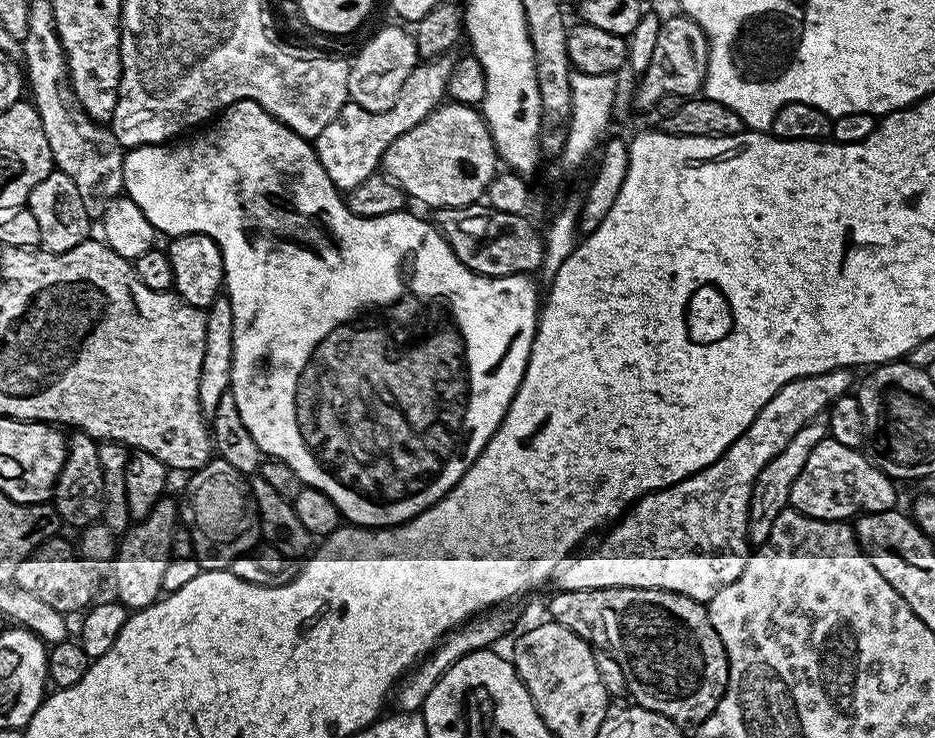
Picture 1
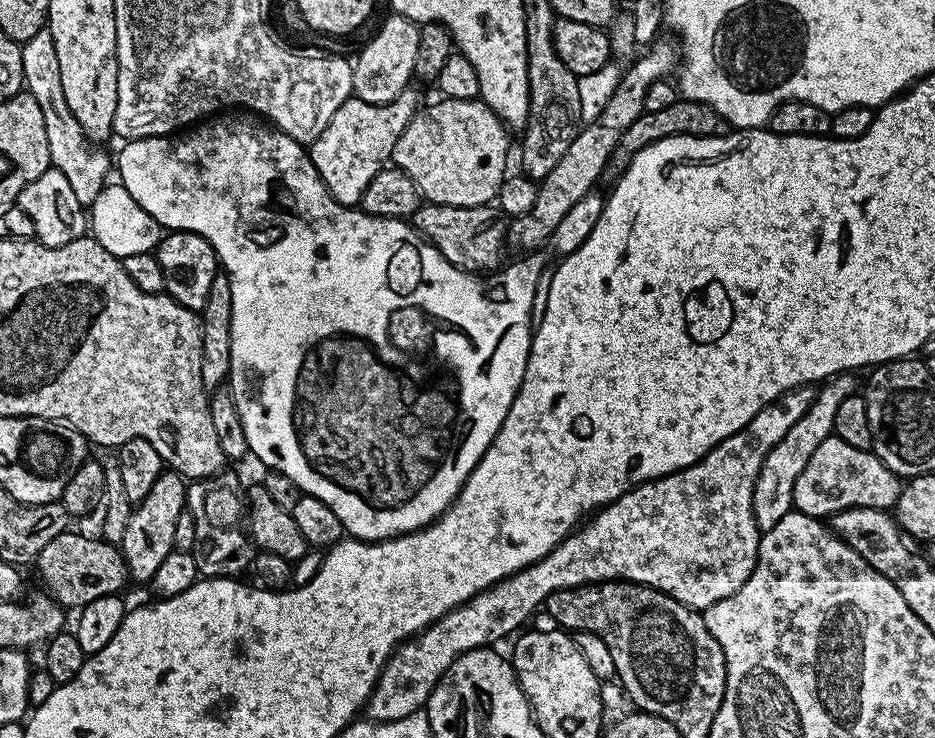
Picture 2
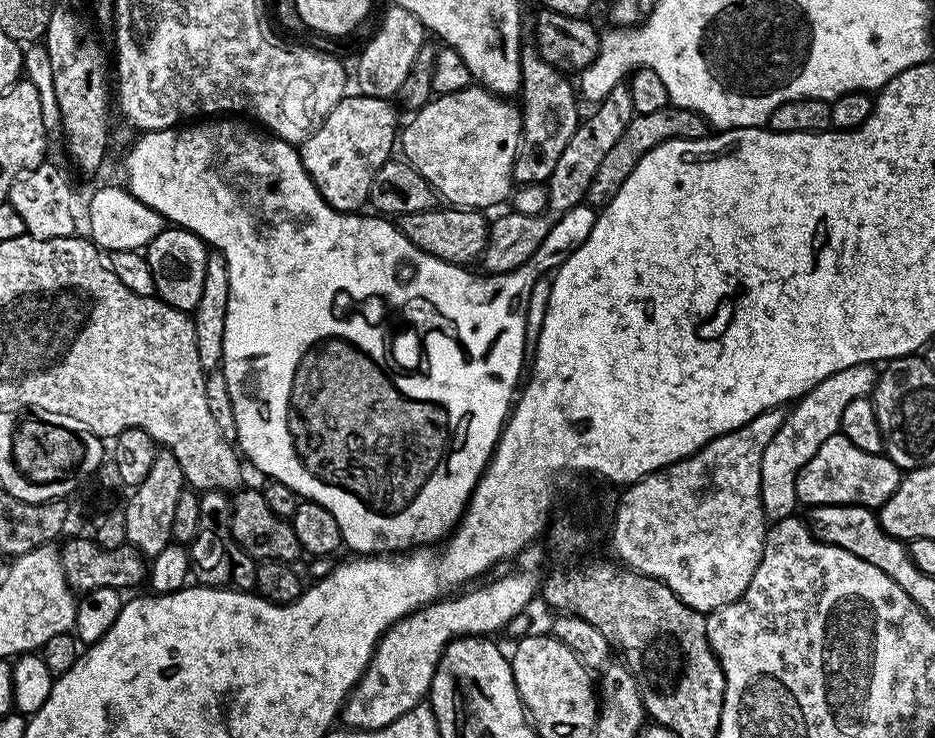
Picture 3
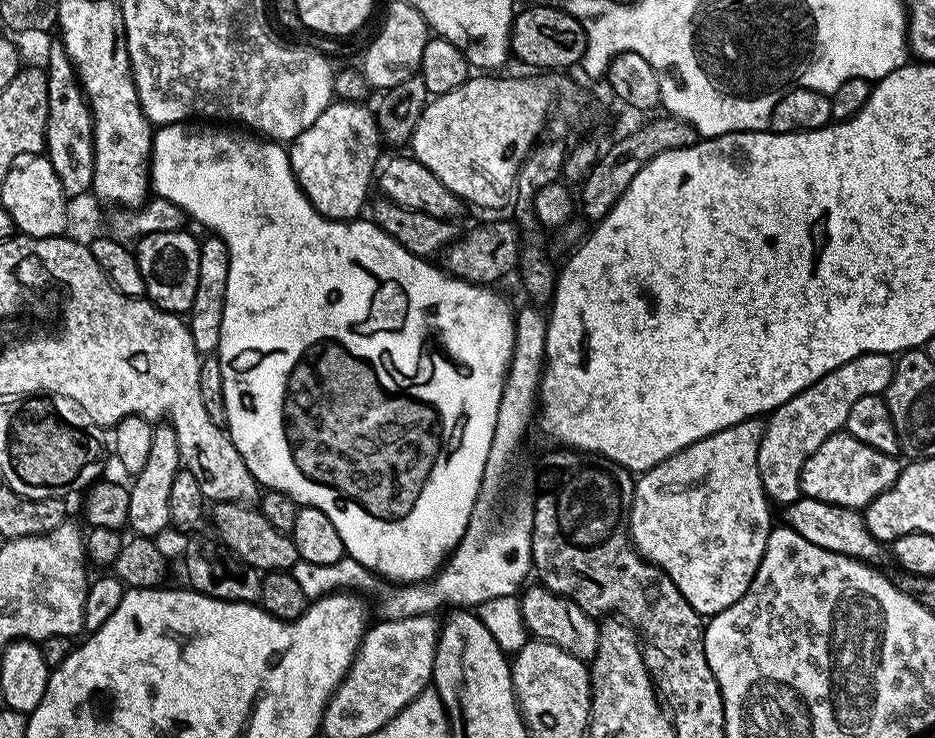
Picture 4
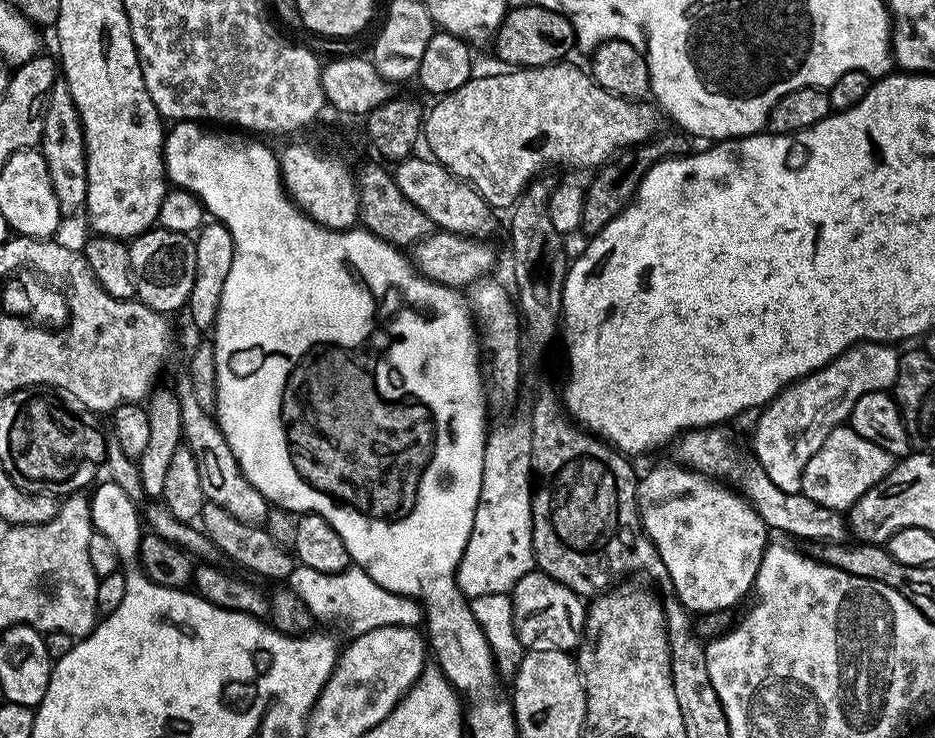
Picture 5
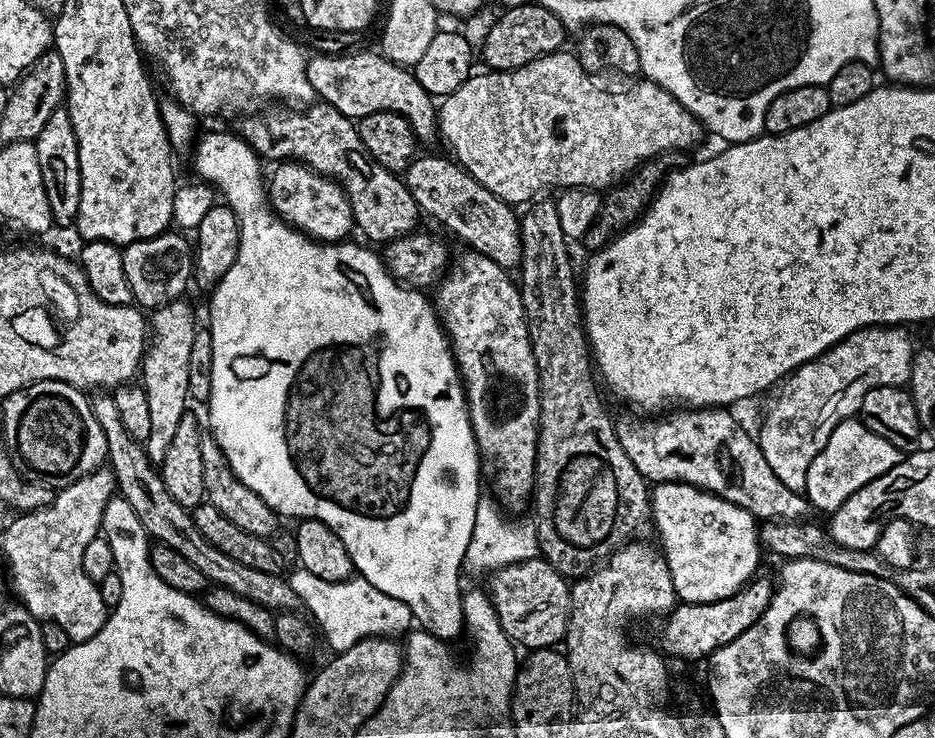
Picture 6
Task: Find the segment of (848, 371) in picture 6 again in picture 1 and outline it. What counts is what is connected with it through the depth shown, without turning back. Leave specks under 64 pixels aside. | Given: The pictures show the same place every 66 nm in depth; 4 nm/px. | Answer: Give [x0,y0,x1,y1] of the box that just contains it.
[748,419,827,545]

